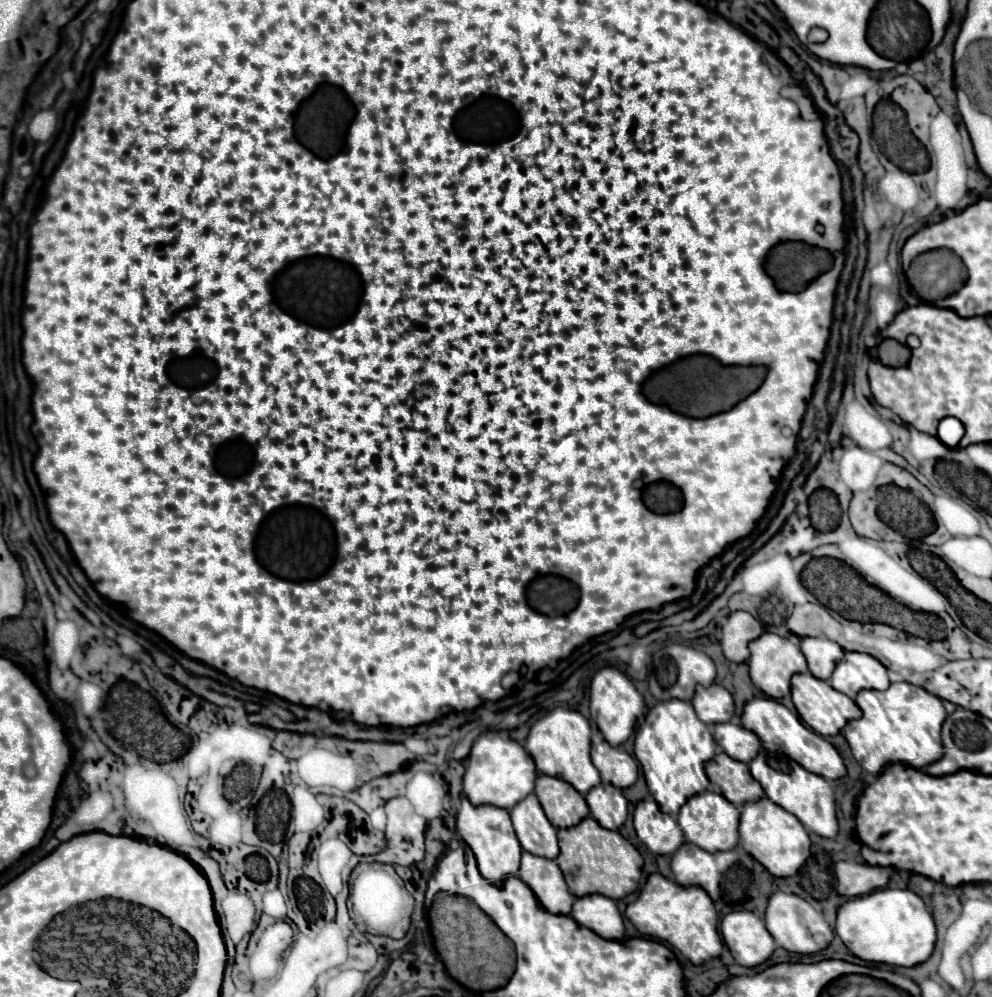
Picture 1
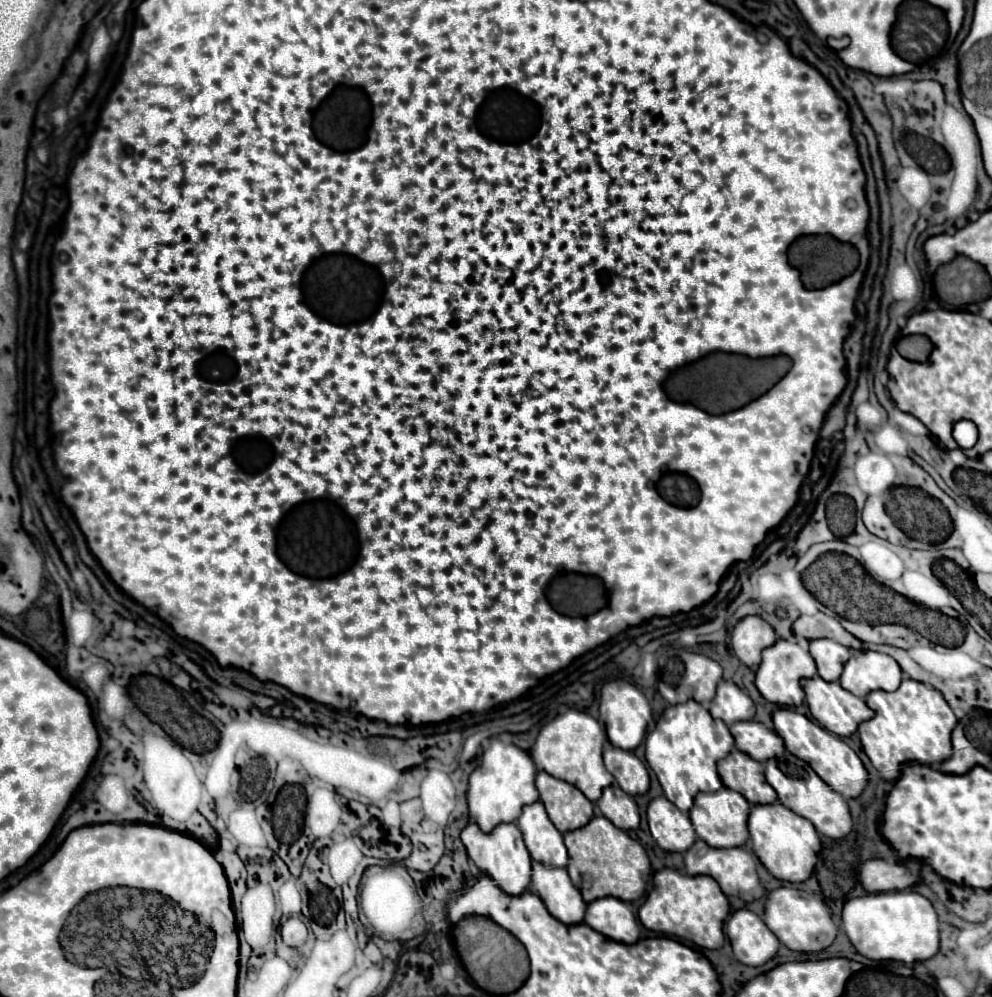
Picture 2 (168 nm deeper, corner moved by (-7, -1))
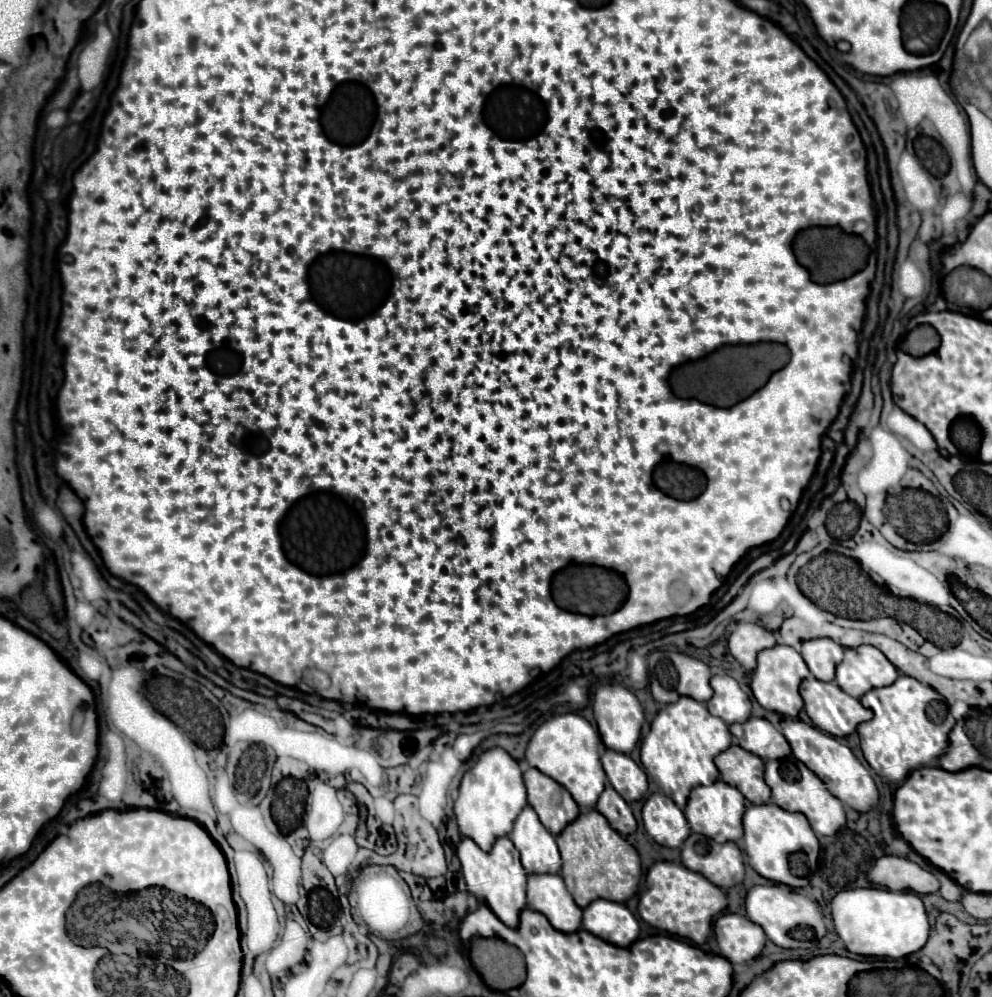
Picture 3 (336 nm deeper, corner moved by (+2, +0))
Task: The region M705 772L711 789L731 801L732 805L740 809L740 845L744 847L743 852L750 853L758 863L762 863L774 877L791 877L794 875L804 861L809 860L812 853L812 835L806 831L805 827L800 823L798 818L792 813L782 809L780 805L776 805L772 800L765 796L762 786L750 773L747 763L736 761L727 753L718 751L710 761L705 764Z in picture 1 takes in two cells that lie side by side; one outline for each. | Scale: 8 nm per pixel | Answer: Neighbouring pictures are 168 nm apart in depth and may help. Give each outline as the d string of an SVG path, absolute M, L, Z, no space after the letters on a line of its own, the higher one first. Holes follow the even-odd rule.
M718 751L705 764L705 772L711 789L739 809L744 803L759 801L765 796L760 783L752 777L747 763L736 761L727 753Z
M763 796L759 801L748 802L741 805L740 808L740 845L744 847L743 852L750 853L758 863L762 863L774 877L791 877L794 875L804 861L809 860L812 853L812 835L806 831L805 827L800 823L798 818L792 813L782 809L780 805L776 805L768 797Z

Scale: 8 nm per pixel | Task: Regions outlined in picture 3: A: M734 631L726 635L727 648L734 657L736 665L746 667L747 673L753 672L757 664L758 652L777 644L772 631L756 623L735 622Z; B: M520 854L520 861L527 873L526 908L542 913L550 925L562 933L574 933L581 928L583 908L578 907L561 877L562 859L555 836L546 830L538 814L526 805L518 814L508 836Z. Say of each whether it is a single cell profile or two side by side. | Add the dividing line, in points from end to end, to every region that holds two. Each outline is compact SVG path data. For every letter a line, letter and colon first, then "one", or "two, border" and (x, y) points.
A: one
B: two, border (559, 873), (531, 872), (527, 874)

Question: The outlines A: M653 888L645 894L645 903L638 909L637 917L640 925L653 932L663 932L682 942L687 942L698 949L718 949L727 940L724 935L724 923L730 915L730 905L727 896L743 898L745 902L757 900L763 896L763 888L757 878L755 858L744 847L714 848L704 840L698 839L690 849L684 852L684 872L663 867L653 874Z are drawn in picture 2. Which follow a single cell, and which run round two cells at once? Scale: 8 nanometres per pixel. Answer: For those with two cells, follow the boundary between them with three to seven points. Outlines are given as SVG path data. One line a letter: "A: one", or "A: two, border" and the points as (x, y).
A: two, border (684, 872), (688, 875), (709, 875), (726, 896)

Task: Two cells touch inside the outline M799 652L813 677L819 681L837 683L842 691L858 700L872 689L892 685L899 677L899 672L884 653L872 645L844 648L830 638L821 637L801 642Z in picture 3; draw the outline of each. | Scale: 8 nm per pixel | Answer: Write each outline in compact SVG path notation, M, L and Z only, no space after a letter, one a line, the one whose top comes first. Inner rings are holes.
M821 637L801 642L799 652L813 677L819 681L835 682L836 665L844 658L844 649L836 641Z
M872 645L845 648L844 658L835 669L835 683L858 700L872 689L892 685L897 677L894 665Z

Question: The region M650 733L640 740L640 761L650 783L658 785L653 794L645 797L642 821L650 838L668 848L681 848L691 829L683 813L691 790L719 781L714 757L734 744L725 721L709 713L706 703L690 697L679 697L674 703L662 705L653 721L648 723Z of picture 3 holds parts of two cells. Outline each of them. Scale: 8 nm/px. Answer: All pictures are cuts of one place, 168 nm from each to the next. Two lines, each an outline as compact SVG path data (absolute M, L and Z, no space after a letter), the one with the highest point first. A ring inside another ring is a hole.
M679 697L674 703L662 705L653 721L648 723L650 733L640 740L640 761L650 783L670 797L680 810L685 809L691 790L719 781L714 757L734 744L725 721L709 713L706 703L690 697Z
M654 790L652 795L645 797L641 812L643 826L659 845L680 849L691 834L683 810L664 792Z

